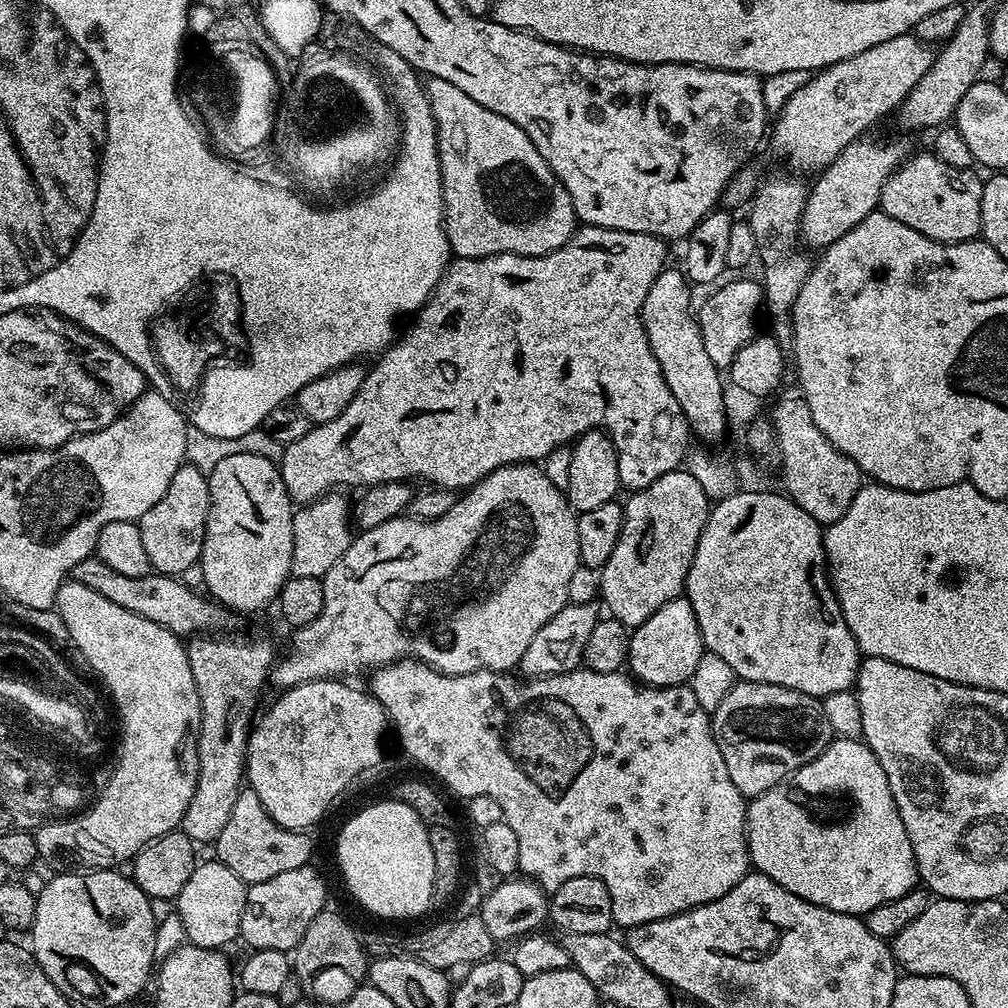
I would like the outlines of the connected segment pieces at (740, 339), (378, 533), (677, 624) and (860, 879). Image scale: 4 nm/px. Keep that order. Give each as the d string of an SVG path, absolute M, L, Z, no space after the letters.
M759 279L732 280L729 284L723 284L715 289L717 292L701 308L699 305L698 323L706 354L710 354L716 368L728 370L731 369L738 350L742 350L742 346L746 346L746 342L750 342L757 335L756 315L762 312L765 298Z
M535 463L507 464L494 470L486 478L467 489L455 502L446 514L433 520L416 519L415 516L405 514L395 516L390 522L382 522L382 526L374 526L370 530L360 532L353 539L352 545L330 566L330 570L322 577L324 582L324 601L322 614L314 618L304 628L295 629L292 636L292 652L275 661L270 673L271 683L277 684L277 689L283 690L304 684L308 680L326 680L329 678L347 677L347 672L364 672L381 668L383 664L392 664L396 660L411 658L429 664L434 670L445 672L448 676L470 674L478 670L487 672L511 673L526 654L526 646L534 639L534 634L568 605L568 591L570 590L570 577L574 570L582 565L578 554L578 526L577 513L568 502L568 497L550 478L546 478L543 467Z
M686 598L671 600L662 606L662 610L654 610L646 622L631 629L626 668L641 685L649 688L687 685L694 674L694 666L698 666L698 658L702 658L705 651L704 639L690 602Z
M836 738L828 745L818 758L806 762L796 772L793 772L783 784L775 784L770 790L766 790L760 796L751 797L748 809L748 858L751 867L759 875L778 882L790 894L802 898L811 904L822 906L826 910L834 910L842 914L863 917L870 910L882 906L886 902L894 902L894 898L902 898L902 894L912 891L918 884L918 873L912 859L912 847L910 838L906 834L906 826L902 826L902 818L898 814L898 806L890 794L890 782L886 782L886 774L878 762L876 755L868 749L867 744L860 738Z

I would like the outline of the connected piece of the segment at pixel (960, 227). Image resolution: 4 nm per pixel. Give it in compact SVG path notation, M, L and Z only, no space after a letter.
M925 150L909 155L908 159L897 168L896 172L882 186L879 211L885 212L890 218L898 218L902 226L910 226L910 230L918 230L918 234L926 234L926 238L937 240L943 244L957 244L974 240L980 236L982 226L982 190L981 177L975 176L975 171L967 168L951 168L942 162L931 151Z

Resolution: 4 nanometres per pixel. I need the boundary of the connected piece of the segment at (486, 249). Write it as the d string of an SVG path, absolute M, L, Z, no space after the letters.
M431 77L427 81L426 91L430 102L430 110L434 114L434 122L436 123L440 173L442 174L442 186L444 187L442 190L444 229L446 230L451 255L461 260L466 258L486 258L494 254L541 256L542 254L550 254L563 246L577 230L576 211L570 202L570 194L566 194L566 186L562 186L562 182L558 182L554 170L550 170L546 158L542 158L542 154L538 154L538 146L534 146L534 142L530 142L526 130L522 130L522 126L514 126L514 122L510 122L510 118L502 118L502 114L494 114L494 110L486 110L478 102L474 102L474 98L470 98L470 94L462 94L462 90L458 90L458 86L454 86L454 82L446 82L446 78Z

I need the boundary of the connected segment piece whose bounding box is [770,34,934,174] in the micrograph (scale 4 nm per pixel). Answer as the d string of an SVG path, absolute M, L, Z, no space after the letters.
M909 34L890 38L890 42L854 54L854 58L819 69L775 117L770 128L773 150L785 156L789 166L800 172L816 174L827 168L842 150L846 150L846 146L861 139L871 124L899 109L910 90L918 86L922 74L930 70L934 59L932 48L929 41Z

